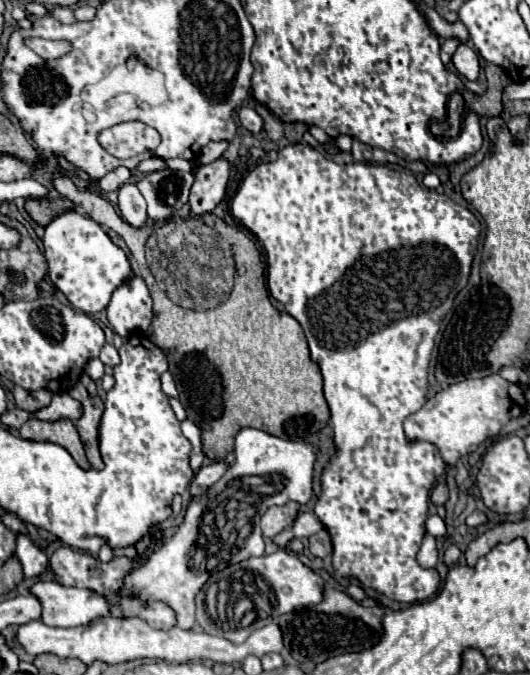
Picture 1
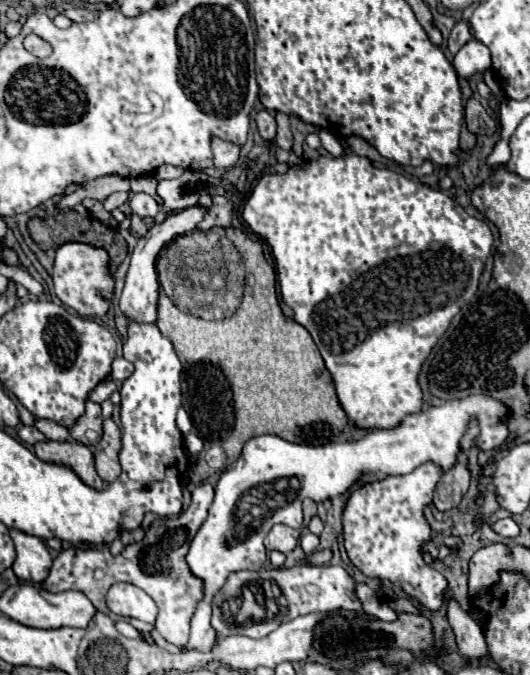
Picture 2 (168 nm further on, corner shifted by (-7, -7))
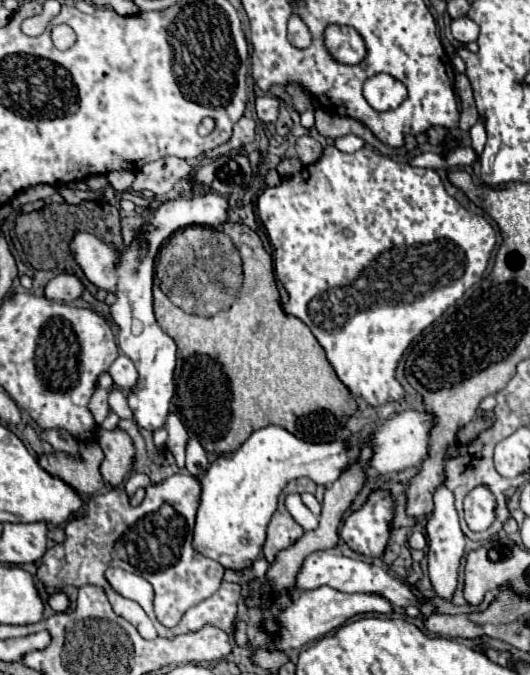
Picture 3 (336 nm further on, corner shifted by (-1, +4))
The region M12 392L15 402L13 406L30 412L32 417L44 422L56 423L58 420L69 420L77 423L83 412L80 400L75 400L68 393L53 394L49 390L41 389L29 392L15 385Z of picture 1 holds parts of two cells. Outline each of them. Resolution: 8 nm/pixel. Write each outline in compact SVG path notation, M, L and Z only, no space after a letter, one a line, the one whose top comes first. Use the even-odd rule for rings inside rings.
M17 385L14 387L12 395L15 402L13 406L20 408L20 410L25 410L25 412L30 412L30 414L49 406L49 403L52 401L52 396L54 395L52 392L49 392L49 390L45 389L29 392Z
M64 393L54 394L49 406L33 413L32 417L49 423L56 423L58 420L69 420L77 423L77 420L82 416L82 412L83 405L80 400L75 400L68 393Z

